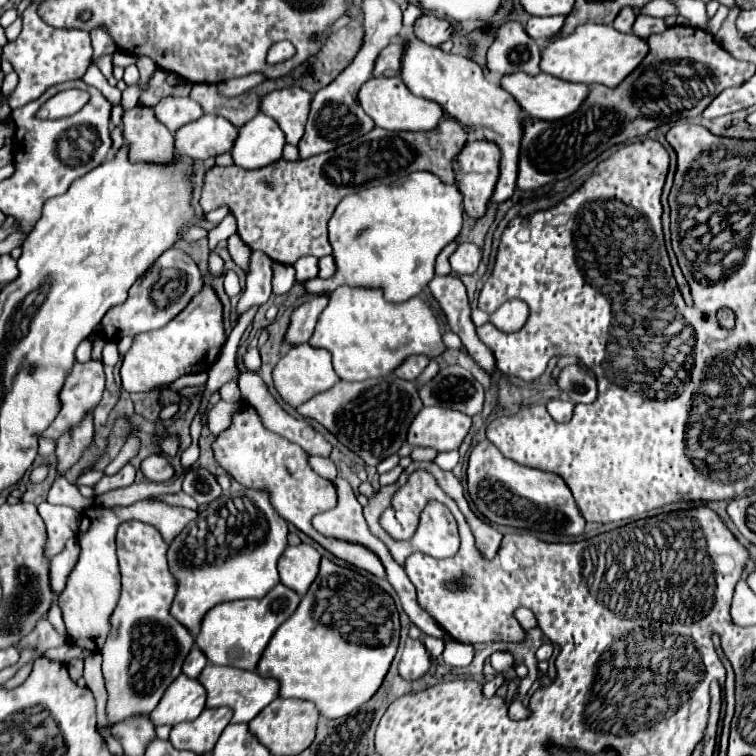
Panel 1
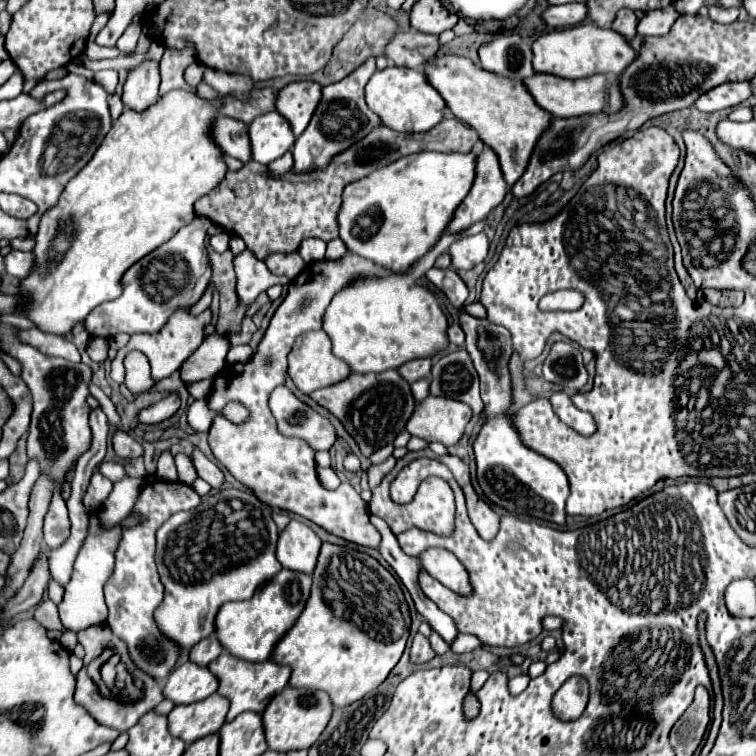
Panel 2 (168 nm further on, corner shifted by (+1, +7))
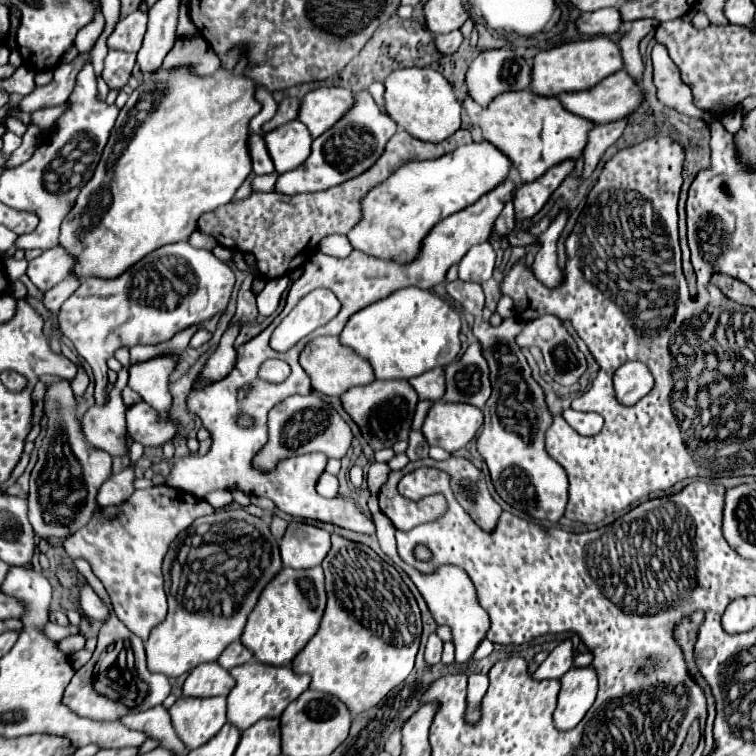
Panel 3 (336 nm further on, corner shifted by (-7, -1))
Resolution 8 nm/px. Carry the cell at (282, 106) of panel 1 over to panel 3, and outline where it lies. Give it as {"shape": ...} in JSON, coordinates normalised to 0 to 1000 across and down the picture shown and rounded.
{"shape":[[[417,116],[398,132],[396,153],[414,183],[435,172],[467,138],[467,122],[459,116]]]}

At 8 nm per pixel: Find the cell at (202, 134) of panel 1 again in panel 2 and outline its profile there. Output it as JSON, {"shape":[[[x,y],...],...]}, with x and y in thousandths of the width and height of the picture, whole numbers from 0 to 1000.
{"shape":[[[290,153],[282,167],[282,183],[300,206],[308,206],[321,217],[332,212],[332,188],[327,177],[327,164],[300,153]]]}

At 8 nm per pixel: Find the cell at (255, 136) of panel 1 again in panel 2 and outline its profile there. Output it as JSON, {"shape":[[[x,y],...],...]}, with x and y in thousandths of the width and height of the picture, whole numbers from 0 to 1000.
{"shape":[[[366,146],[337,156],[329,164],[329,180],[335,212],[345,217],[356,217],[372,209],[390,188],[382,161],[366,151]]]}

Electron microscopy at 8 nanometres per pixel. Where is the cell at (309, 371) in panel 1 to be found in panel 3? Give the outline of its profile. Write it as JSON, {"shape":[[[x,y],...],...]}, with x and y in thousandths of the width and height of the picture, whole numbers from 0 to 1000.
{"shape":[[[425,444],[425,447],[411,450],[401,460],[396,479],[398,479],[401,489],[406,492],[406,497],[411,500],[411,513],[430,524],[451,524],[456,516],[462,516],[467,511],[480,511],[480,508],[488,508],[496,503],[491,481],[485,481],[478,471],[467,468],[454,455],[448,455],[446,444]]]}

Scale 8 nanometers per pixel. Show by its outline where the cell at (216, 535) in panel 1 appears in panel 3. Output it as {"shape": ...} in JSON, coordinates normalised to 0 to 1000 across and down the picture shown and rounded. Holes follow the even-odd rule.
{"shape":[[[321,672],[311,675],[287,675],[279,683],[269,683],[255,690],[231,717],[226,717],[224,730],[216,741],[216,762],[218,762],[218,783],[224,791],[224,812],[221,817],[200,833],[197,847],[192,849],[194,860],[194,881],[202,889],[213,889],[224,897],[234,897],[239,892],[253,889],[258,881],[269,876],[284,876],[290,865],[311,847],[319,844],[324,823],[329,810],[337,804],[340,791],[345,780],[369,759],[369,751],[374,751],[372,735],[369,735],[369,720],[361,712],[356,693],[351,693],[345,685],[324,677]],[[306,783],[308,799],[298,810],[295,802],[300,794],[295,794]]]}

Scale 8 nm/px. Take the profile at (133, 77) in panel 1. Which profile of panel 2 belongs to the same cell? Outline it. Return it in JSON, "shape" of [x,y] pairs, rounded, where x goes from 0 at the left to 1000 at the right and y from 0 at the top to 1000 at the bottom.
{"shape":[[[171,32],[168,40],[160,45],[160,50],[155,53],[155,63],[160,69],[173,69],[179,63],[179,58],[181,58],[184,45],[187,45],[187,34],[184,32]]]}

